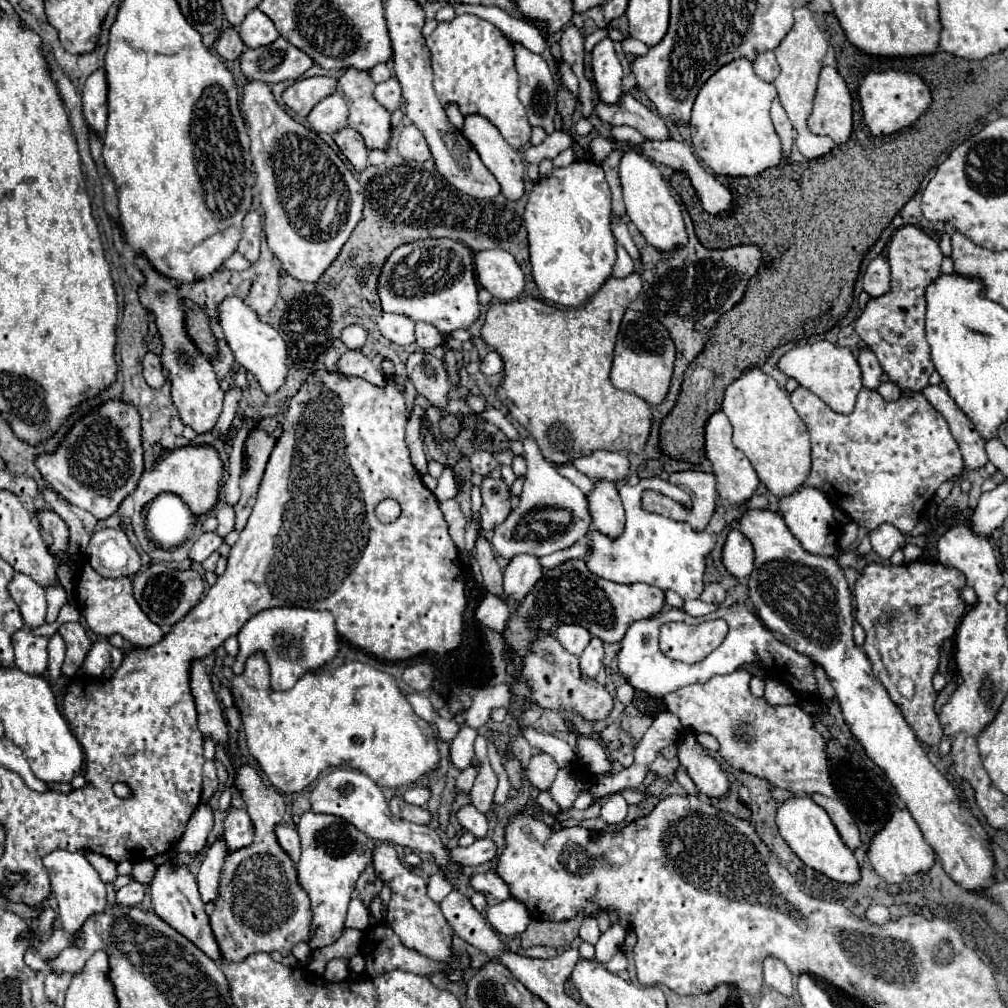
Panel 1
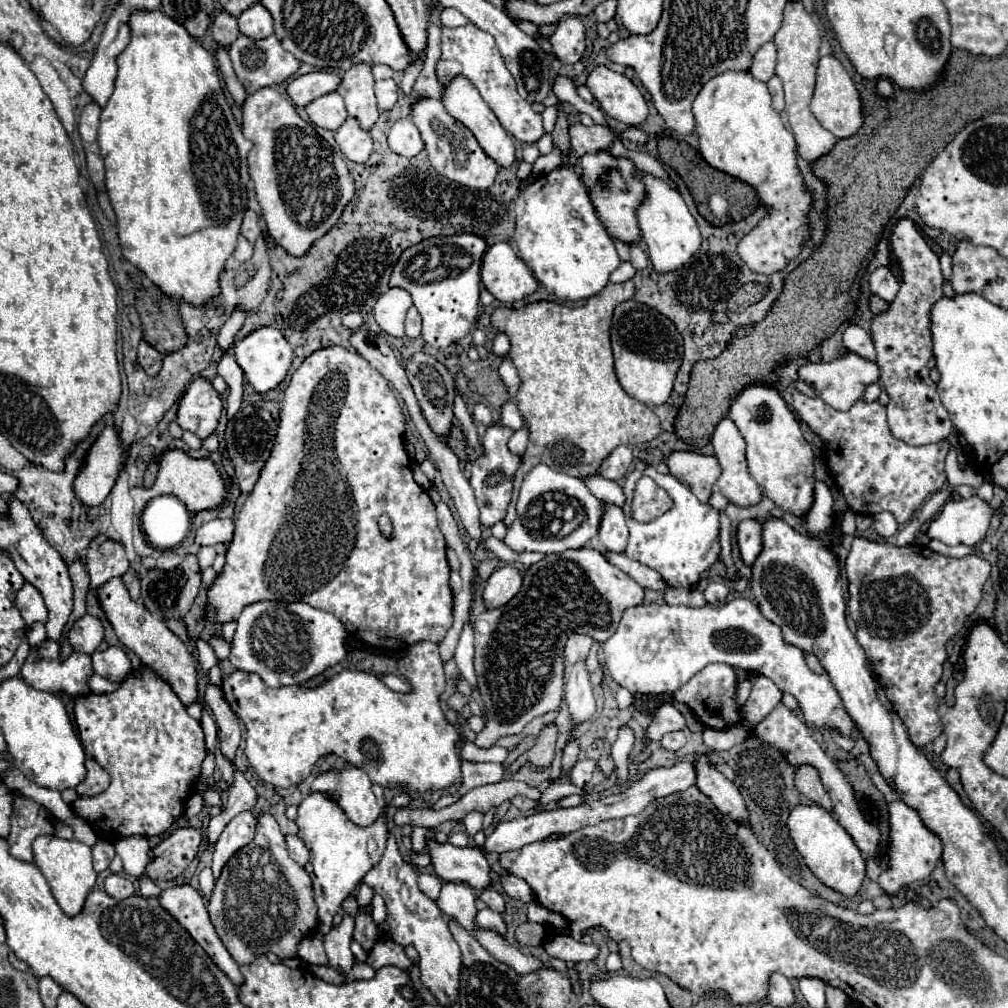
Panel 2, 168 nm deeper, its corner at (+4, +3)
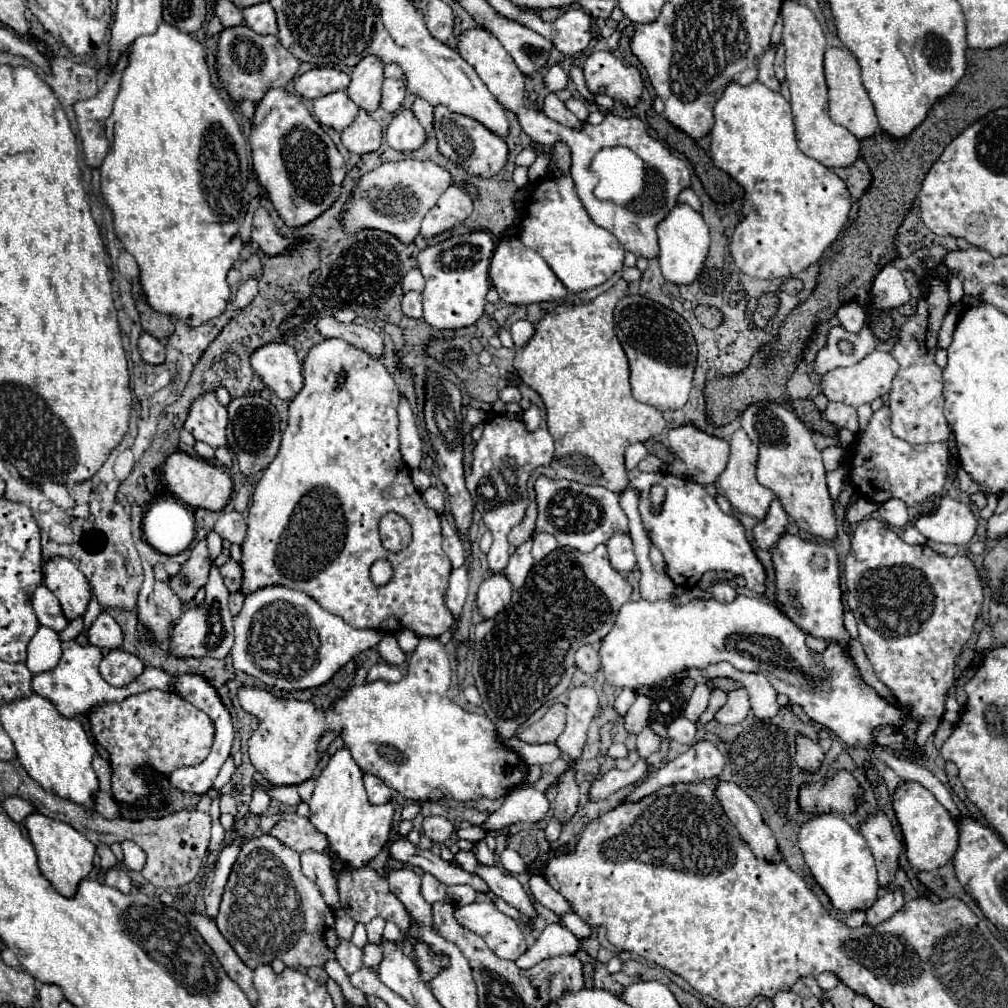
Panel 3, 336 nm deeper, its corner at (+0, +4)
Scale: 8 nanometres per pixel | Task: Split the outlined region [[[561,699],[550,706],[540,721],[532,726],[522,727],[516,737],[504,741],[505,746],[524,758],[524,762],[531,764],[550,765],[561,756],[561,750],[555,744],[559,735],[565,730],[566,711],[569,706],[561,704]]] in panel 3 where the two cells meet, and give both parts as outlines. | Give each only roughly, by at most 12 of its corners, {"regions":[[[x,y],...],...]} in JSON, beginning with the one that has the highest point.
{"regions":[[[561,699],[540,721],[522,727],[516,738],[529,744],[557,741],[569,706]],[[514,737],[504,744],[528,766],[550,765],[561,756],[555,742],[529,744]]]}

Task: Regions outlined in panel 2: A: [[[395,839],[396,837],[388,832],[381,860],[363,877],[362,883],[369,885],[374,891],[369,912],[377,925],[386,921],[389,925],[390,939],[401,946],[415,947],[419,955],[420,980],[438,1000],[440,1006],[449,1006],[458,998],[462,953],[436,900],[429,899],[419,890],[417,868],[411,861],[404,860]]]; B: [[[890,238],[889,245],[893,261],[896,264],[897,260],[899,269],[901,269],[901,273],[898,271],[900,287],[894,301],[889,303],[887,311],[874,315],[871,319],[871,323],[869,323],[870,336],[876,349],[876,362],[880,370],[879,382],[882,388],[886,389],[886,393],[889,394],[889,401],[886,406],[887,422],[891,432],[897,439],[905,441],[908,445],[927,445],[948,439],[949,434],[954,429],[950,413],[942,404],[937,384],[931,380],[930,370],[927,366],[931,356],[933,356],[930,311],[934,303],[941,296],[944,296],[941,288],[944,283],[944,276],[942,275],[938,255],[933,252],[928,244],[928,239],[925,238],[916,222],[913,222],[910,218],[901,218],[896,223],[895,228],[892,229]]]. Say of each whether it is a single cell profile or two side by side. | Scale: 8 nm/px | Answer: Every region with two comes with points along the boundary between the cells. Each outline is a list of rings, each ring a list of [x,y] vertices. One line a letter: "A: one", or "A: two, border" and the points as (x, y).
A: two, border (374, 894), (377, 893), (384, 901), (386, 920)
B: one

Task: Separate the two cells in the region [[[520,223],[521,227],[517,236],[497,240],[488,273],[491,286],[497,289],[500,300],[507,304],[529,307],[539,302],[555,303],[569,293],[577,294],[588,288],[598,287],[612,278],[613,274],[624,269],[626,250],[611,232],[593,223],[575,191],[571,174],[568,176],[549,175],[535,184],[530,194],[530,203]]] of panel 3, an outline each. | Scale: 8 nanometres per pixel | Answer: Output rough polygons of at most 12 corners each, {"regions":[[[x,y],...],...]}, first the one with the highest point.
{"regions":[[[571,174],[535,184],[517,237],[569,293],[624,269]],[[517,236],[499,238],[489,268],[500,300],[555,303],[569,294]]]}

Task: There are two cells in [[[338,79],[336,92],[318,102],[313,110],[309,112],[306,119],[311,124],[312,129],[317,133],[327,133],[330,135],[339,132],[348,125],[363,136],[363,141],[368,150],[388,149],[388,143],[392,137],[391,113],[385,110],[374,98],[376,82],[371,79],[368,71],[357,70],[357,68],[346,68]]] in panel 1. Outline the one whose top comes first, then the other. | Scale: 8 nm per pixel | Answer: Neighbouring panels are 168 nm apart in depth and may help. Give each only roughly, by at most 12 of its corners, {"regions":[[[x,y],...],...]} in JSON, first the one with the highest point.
{"regions":[[[346,68],[337,94],[368,150],[388,149],[391,113],[368,71]],[[337,91],[318,102],[306,119],[330,135],[348,125],[349,107]]]}

